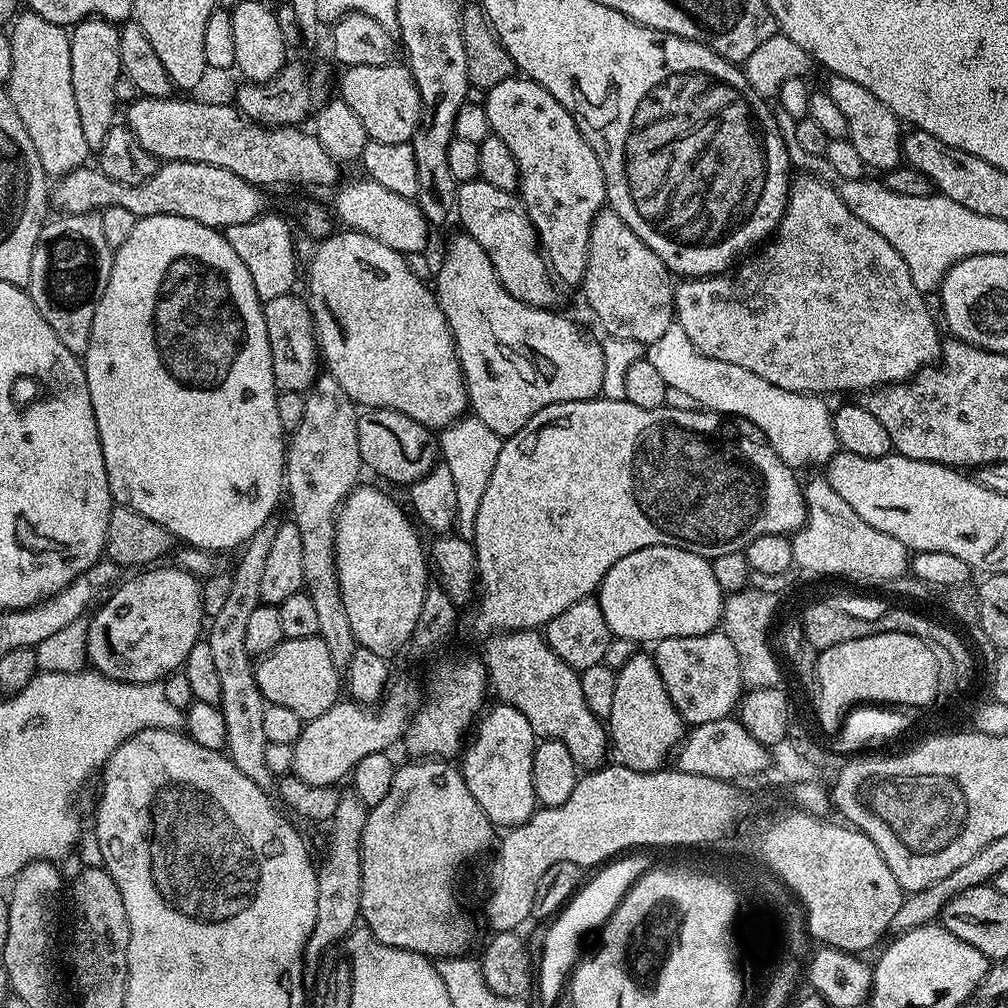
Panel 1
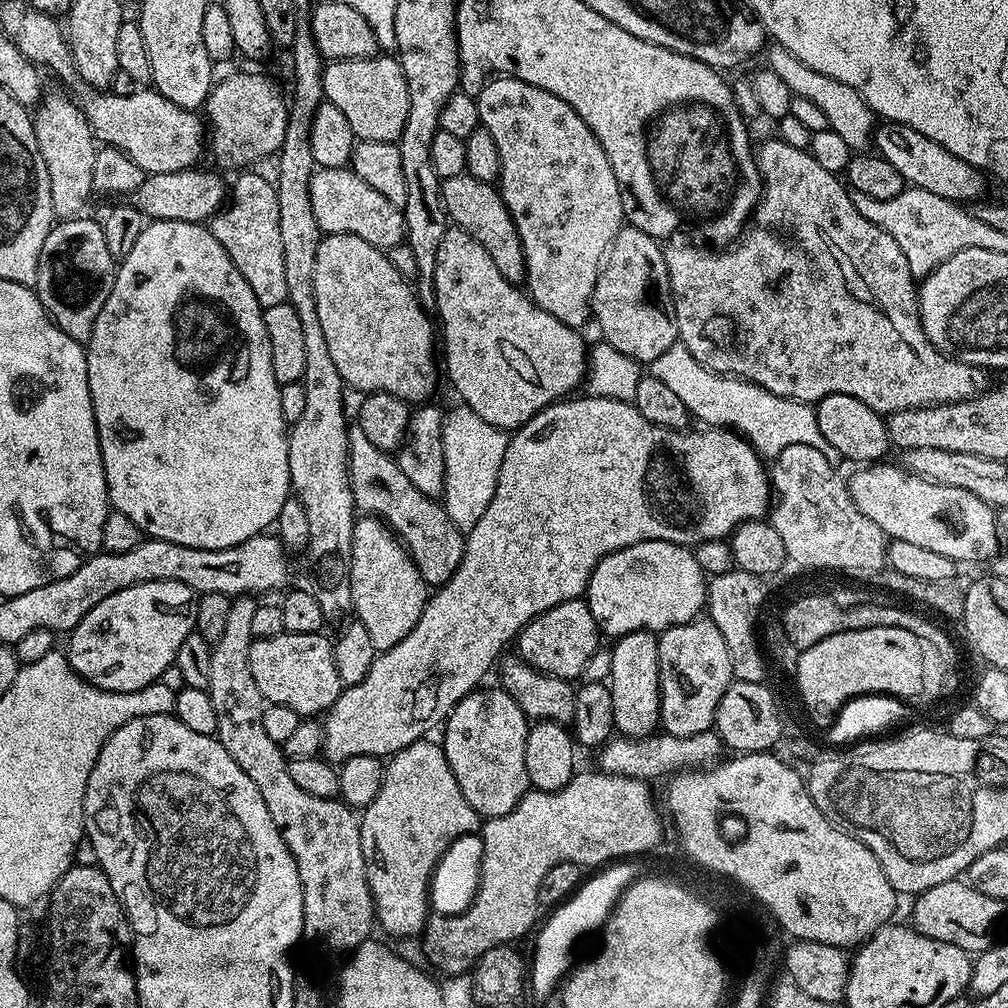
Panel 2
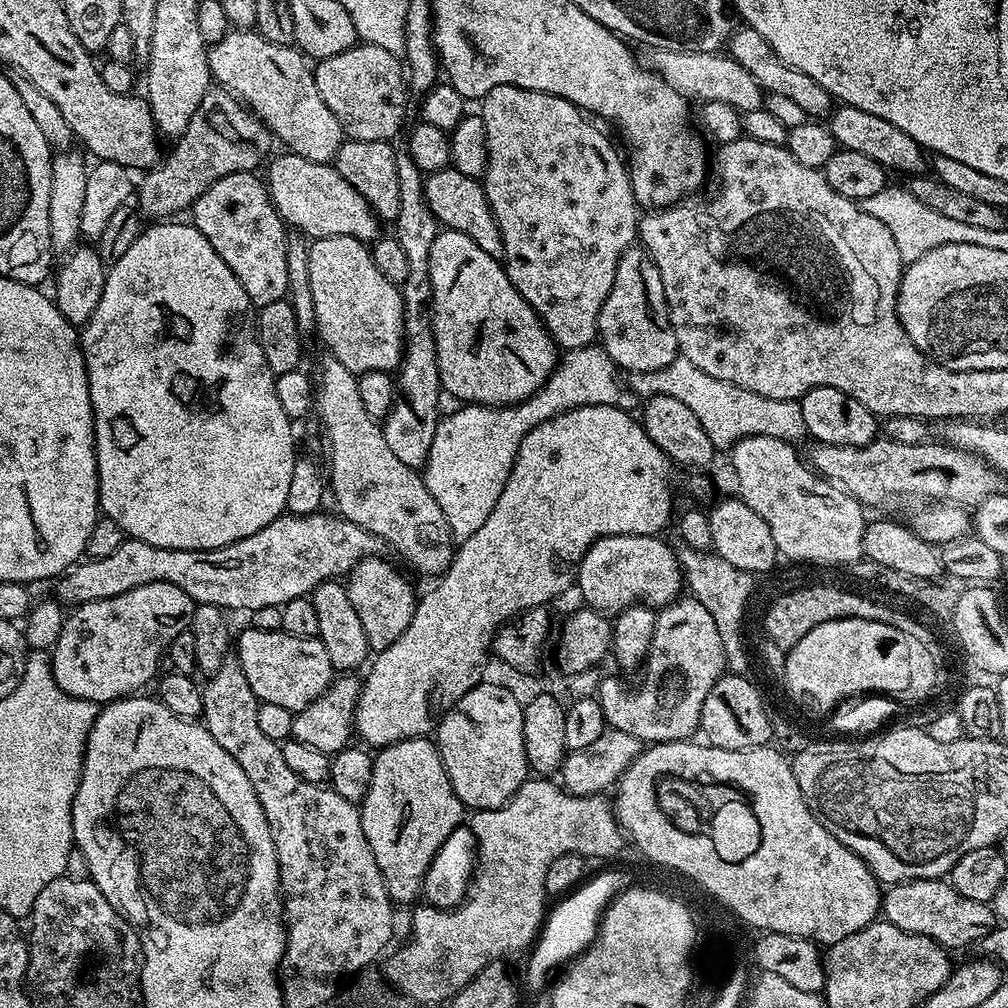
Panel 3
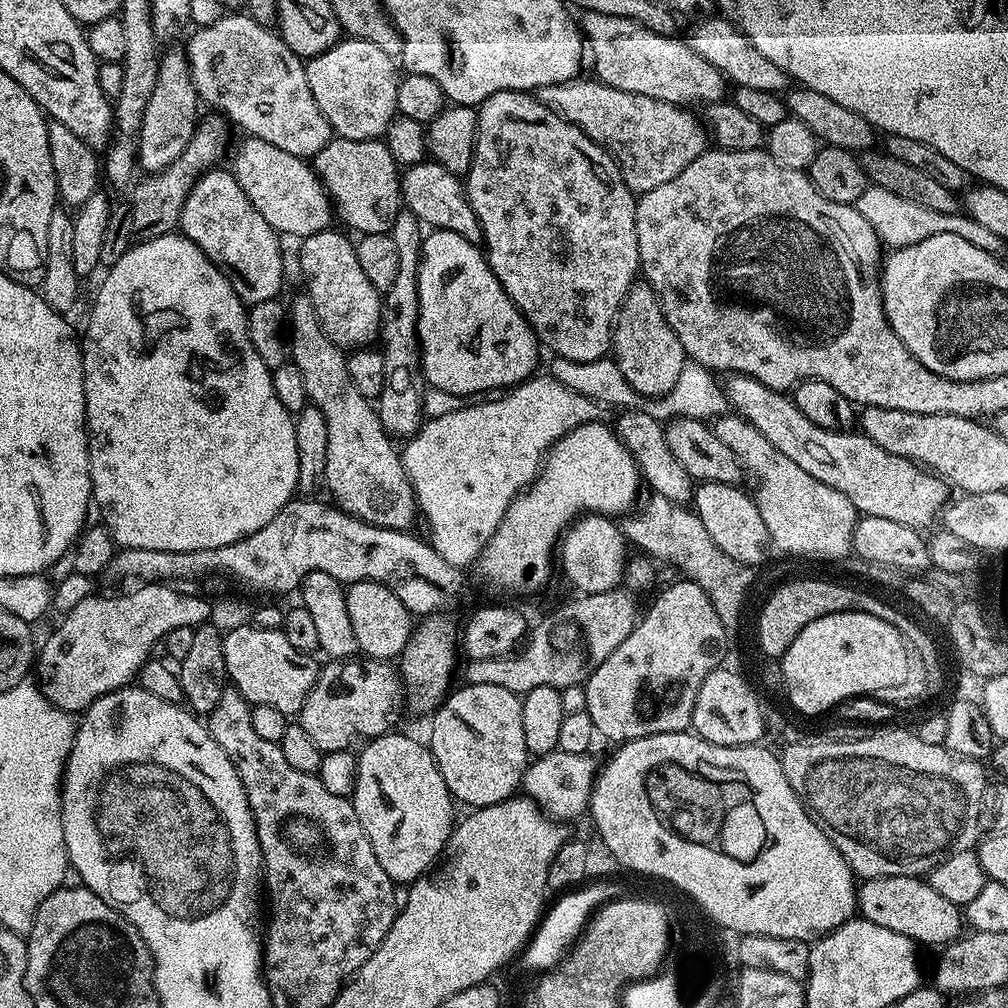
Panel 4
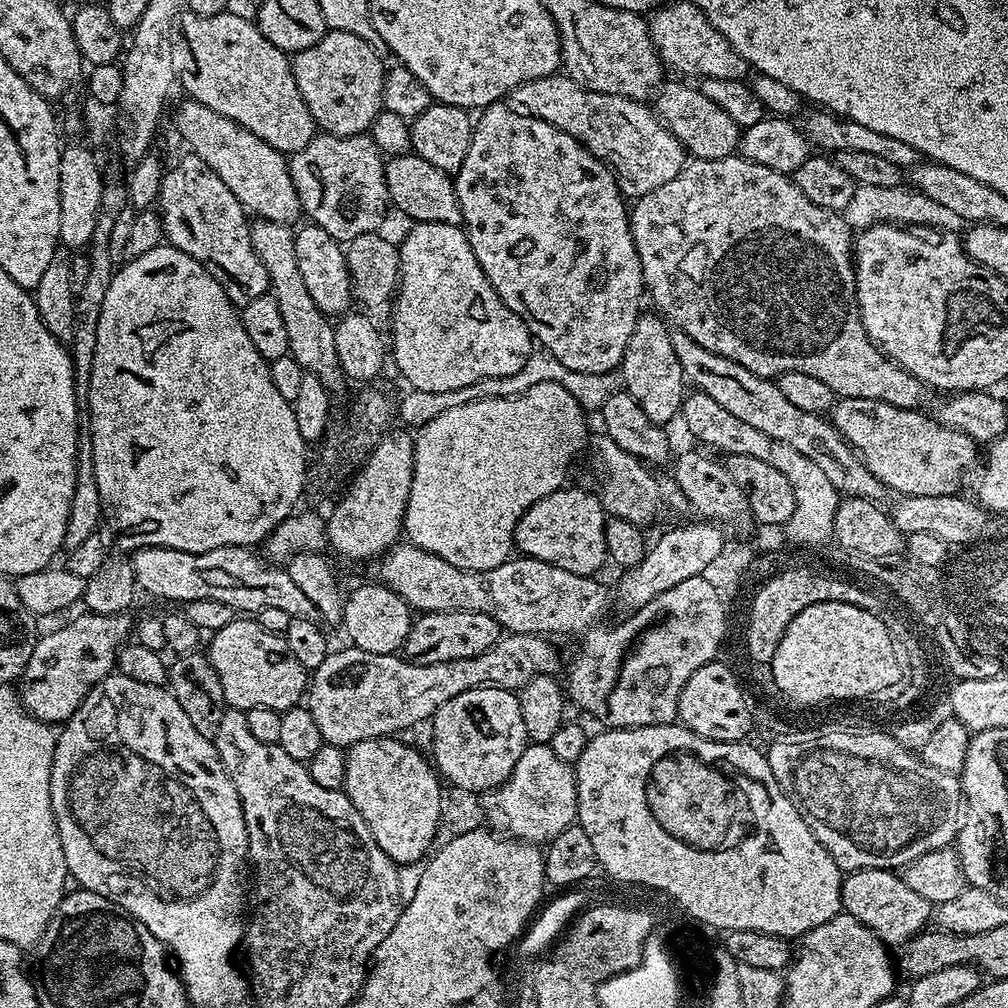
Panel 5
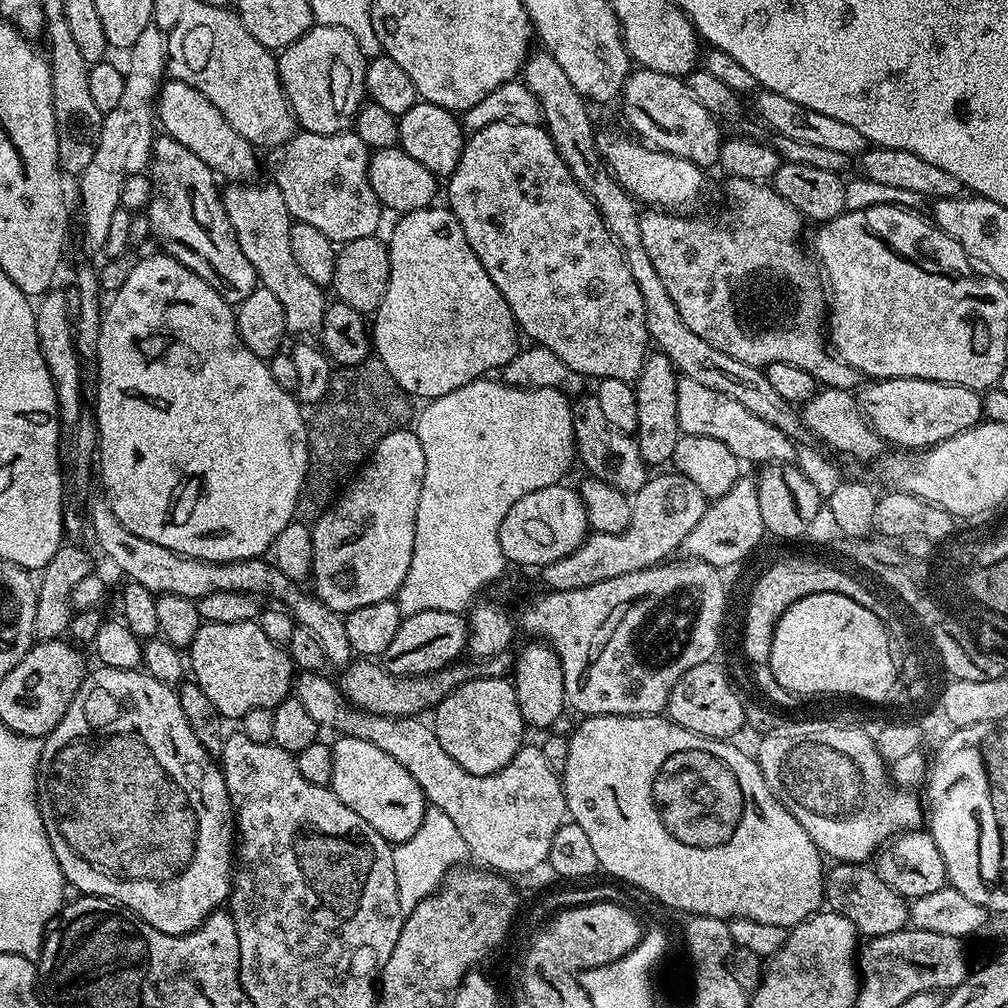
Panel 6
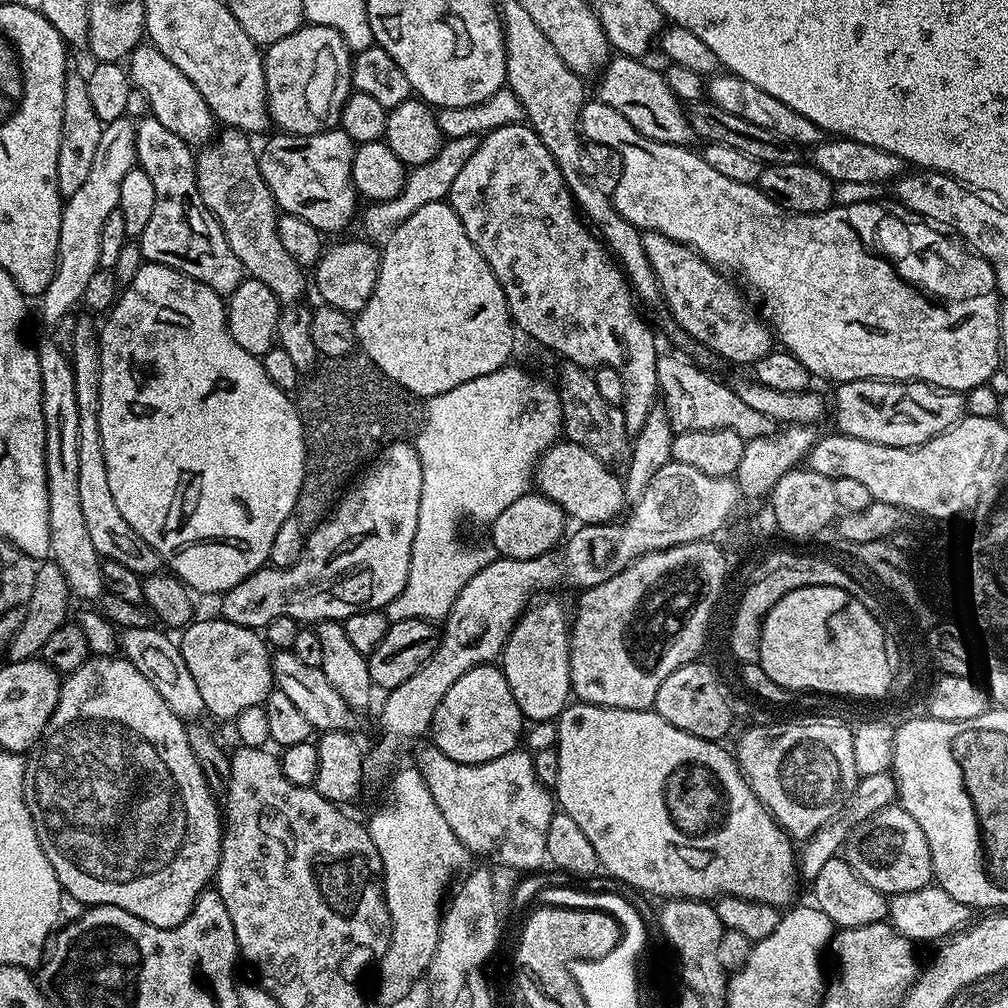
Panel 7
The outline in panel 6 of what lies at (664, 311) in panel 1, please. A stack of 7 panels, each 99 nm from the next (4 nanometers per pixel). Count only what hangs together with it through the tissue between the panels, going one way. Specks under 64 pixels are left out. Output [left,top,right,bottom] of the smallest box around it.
[634,354,681,466]

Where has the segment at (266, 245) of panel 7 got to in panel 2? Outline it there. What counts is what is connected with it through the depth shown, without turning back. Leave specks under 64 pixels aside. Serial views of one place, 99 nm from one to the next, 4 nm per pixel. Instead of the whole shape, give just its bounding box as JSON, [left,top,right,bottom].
[348,426,465,586]

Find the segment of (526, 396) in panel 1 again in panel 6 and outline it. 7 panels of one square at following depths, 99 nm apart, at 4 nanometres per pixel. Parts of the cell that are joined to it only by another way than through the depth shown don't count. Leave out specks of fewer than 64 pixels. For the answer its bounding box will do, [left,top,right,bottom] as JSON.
[370,206,522,401]

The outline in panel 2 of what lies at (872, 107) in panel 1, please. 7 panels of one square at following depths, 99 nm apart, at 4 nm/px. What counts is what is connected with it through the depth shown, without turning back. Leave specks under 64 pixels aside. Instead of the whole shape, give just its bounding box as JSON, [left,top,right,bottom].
[766,43,878,154]

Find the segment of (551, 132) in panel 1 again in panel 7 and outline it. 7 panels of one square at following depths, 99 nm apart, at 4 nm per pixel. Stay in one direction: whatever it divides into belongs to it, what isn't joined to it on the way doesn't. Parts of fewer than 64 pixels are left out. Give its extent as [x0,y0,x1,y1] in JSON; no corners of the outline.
[446,123,658,434]

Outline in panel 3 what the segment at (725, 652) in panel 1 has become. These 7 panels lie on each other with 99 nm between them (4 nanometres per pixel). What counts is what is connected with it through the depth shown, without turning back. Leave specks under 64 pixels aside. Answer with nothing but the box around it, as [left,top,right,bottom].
[610,594,726,745]

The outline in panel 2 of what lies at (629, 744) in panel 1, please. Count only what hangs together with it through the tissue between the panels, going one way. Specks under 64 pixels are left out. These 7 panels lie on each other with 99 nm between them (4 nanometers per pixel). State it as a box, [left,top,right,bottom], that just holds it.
[610,631,660,738]

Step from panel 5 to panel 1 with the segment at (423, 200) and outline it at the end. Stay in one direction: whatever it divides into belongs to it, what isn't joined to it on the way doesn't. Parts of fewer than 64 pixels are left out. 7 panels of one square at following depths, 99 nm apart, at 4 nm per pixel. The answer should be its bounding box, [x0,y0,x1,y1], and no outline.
[454,178,557,309]

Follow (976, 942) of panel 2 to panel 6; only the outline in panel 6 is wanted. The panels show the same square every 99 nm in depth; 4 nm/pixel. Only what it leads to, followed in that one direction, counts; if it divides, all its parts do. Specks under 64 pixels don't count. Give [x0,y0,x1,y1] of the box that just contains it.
[824,863,909,938]

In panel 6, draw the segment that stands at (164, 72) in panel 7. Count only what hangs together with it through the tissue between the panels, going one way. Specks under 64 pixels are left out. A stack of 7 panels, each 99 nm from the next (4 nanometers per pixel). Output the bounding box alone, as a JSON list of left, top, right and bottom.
[154,78,257,182]

